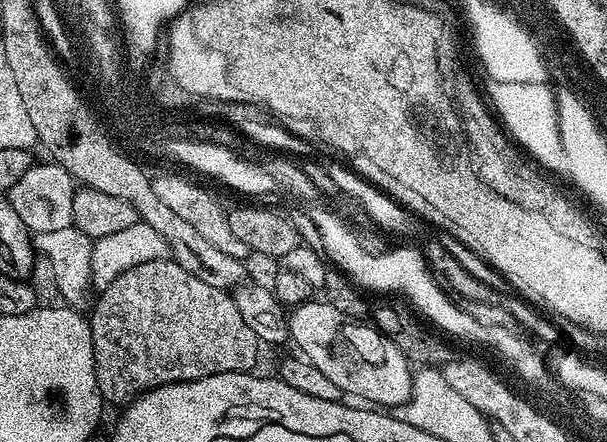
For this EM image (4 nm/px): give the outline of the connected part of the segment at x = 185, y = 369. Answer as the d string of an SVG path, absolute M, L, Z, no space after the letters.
M174 259L134 265L97 294L94 314L89 314L98 389L103 402L125 406L140 393L168 383L195 381L221 373L248 373L258 361L260 342L244 323L233 296L225 289L208 286L189 274Z

